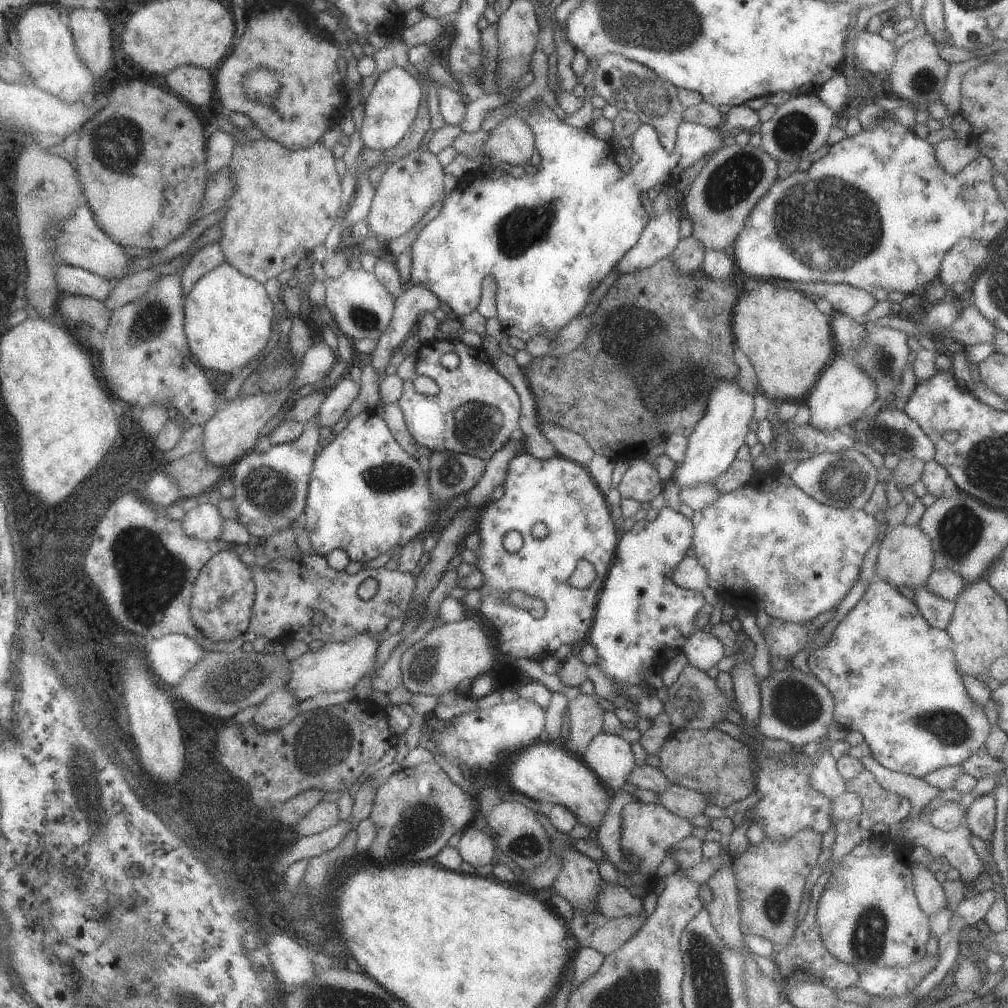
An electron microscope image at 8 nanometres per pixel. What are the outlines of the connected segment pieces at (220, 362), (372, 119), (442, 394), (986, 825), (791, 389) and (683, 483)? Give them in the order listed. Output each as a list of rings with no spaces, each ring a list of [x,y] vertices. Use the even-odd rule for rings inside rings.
[[[225,262],[206,272],[185,296],[184,332],[191,355],[204,369],[230,374],[244,368],[264,352],[272,334],[272,318],[274,305],[266,293],[266,285],[242,276]]]
[[[394,66],[378,74],[370,96],[364,102],[364,119],[360,131],[363,144],[381,151],[398,144],[414,124],[420,102],[422,88],[406,68]]]
[[[437,336],[430,342],[422,343],[422,348],[416,354],[415,368],[416,376],[432,378],[440,389],[436,395],[423,395],[416,392],[412,379],[406,379],[402,396],[397,401],[406,428],[421,450],[427,453],[448,450],[490,459],[519,427],[520,397],[514,386],[496,372],[482,346],[469,347],[460,339]],[[446,352],[455,352],[459,356],[460,363],[455,370],[440,364],[440,358]]]
[[[992,792],[982,794],[976,800],[966,802],[967,811],[964,823],[968,825],[971,834],[990,842],[994,838],[994,820],[996,818],[995,795]]]
[[[761,280],[753,289],[743,292],[731,312],[733,342],[748,356],[754,368],[759,386],[775,403],[798,400],[808,394],[835,354],[835,345],[830,320],[814,304],[814,299],[799,291],[794,285]]]
[[[718,380],[708,398],[704,416],[687,437],[684,458],[682,462],[677,462],[676,470],[672,472],[669,481],[673,481],[682,490],[700,484],[713,484],[722,472],[728,470],[728,466],[736,459],[736,453],[745,444],[746,435],[749,433],[748,424],[752,420],[754,409],[754,395],[744,392],[735,380]]]

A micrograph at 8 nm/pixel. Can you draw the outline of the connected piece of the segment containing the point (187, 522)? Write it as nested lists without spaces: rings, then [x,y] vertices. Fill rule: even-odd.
[[[203,503],[186,512],[180,522],[190,538],[215,541],[220,537],[224,519],[220,516],[217,505]]]

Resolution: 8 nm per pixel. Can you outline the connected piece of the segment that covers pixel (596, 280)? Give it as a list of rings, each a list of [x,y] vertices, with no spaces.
[[[535,98],[528,103],[524,108],[517,109],[518,114],[528,122],[530,128],[534,131],[535,138],[535,152],[536,159],[539,161],[539,170],[527,170],[523,176],[515,178],[508,174],[503,168],[500,173],[493,177],[487,176],[482,171],[470,171],[463,175],[458,181],[458,185],[454,192],[447,197],[444,197],[440,202],[442,209],[438,216],[428,222],[423,230],[418,232],[417,238],[412,242],[412,270],[410,270],[410,279],[407,284],[424,284],[430,288],[430,292],[435,294],[442,302],[449,304],[453,310],[453,316],[457,318],[463,317],[465,314],[472,312],[476,309],[481,301],[482,296],[482,282],[486,278],[494,278],[496,282],[496,318],[500,321],[503,332],[508,338],[520,338],[520,340],[528,341],[536,336],[546,336],[550,342],[558,340],[560,330],[570,324],[572,320],[580,315],[586,308],[590,294],[596,290],[598,284],[606,278],[612,271],[612,268],[620,262],[622,256],[626,254],[637,242],[642,234],[644,228],[651,219],[648,212],[642,204],[642,194],[647,193],[649,189],[654,187],[657,183],[670,184],[676,182],[680,176],[680,172],[686,170],[696,162],[700,161],[705,156],[710,156],[714,152],[718,152],[722,148],[722,141],[727,137],[735,127],[741,126],[743,129],[748,130],[754,127],[759,122],[759,116],[756,110],[751,109],[745,104],[732,106],[726,114],[727,120],[722,128],[708,128],[707,126],[682,121],[680,128],[677,130],[675,138],[674,150],[666,150],[660,144],[659,136],[656,129],[649,124],[641,123],[640,128],[633,134],[633,155],[627,161],[620,161],[620,157],[613,152],[608,141],[599,139],[594,135],[591,126],[583,128],[575,128],[566,124],[564,116],[558,110],[552,110],[541,98]]]

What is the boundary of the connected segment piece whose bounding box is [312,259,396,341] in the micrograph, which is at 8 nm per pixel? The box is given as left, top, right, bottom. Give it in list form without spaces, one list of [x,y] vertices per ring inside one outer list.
[[[318,259],[312,263],[312,271],[326,288],[324,306],[330,312],[336,326],[340,328],[340,332],[351,341],[361,338],[379,340],[384,330],[388,328],[396,301],[394,296],[382,286],[382,281],[376,278],[376,273],[367,272],[361,266],[358,269],[349,266],[342,272],[342,276],[334,280],[326,276],[322,262]]]

